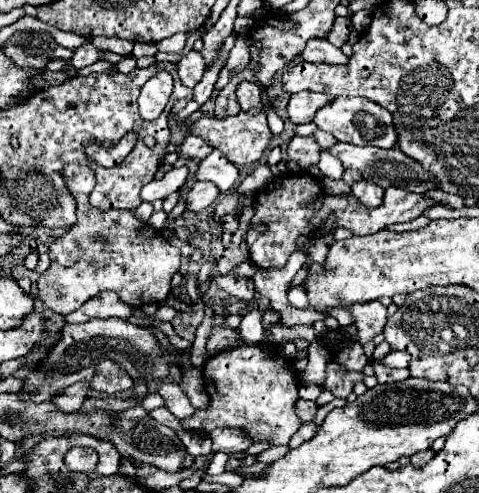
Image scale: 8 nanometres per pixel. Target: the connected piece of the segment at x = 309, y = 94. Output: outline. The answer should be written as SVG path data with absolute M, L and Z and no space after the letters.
M301 91L291 95L289 105L287 105L287 115L291 119L291 123L299 125L299 123L311 123L313 115L319 107L323 107L323 103L329 103L333 97L323 95L323 93L315 93L315 91Z

